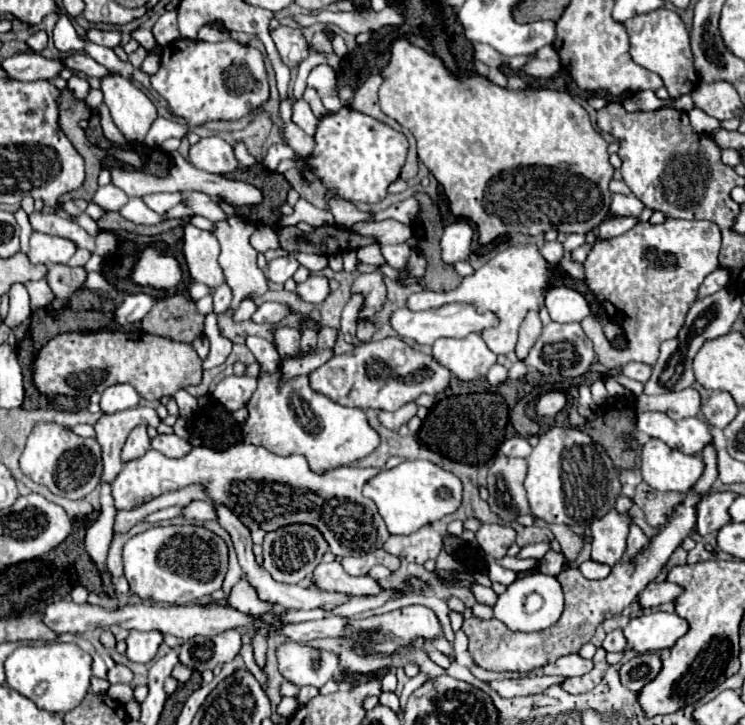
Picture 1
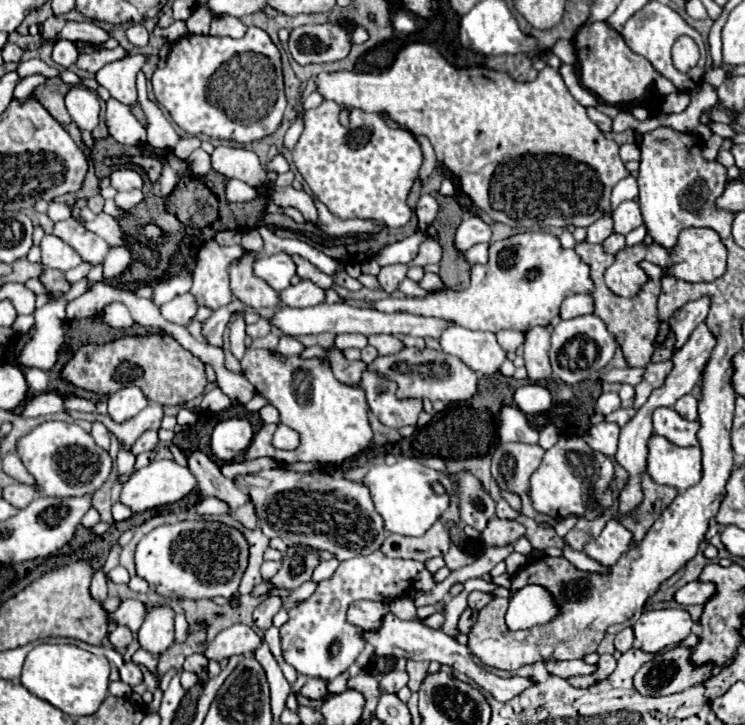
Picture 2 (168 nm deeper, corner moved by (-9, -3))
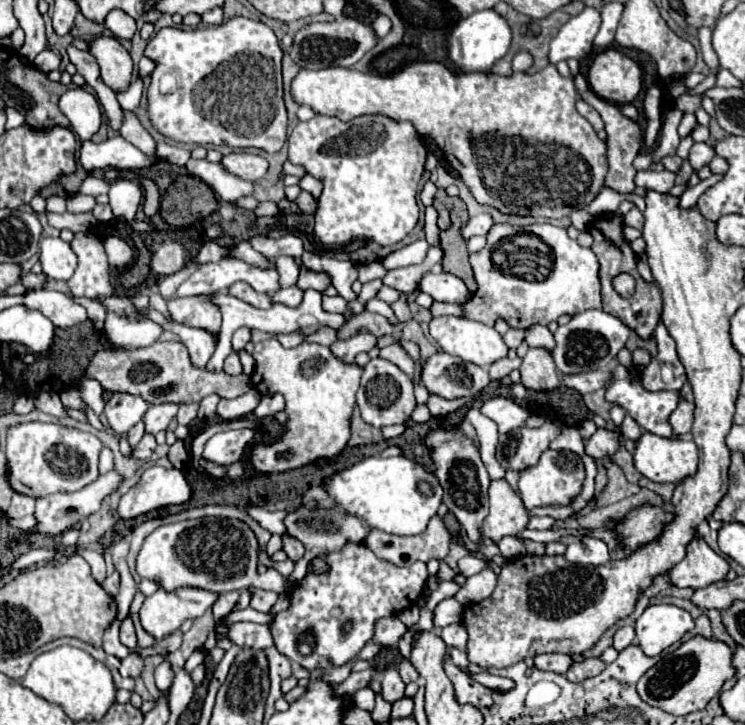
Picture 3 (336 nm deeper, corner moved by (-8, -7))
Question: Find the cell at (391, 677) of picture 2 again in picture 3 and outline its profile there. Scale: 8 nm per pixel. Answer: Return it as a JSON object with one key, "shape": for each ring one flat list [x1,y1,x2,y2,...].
{"shape":[[403,660,403,662,399,664,399,674,401,674,401,678,403,678,405,684,419,680,419,672,417,672,417,668,415,668,409,660]]}

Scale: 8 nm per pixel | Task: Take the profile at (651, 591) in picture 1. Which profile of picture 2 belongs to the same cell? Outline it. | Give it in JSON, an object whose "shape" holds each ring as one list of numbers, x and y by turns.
{"shape":[[696,580,696,582,688,582,686,586,678,588,674,594,674,600,682,606,704,604,712,594,714,594,714,584,704,584]]}

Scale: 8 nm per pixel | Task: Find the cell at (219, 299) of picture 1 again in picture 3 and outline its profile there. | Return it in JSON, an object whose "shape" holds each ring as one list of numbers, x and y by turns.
{"shape":[[137,294,133,298,133,302,139,308,147,308,147,316,153,318,157,324,161,324,163,328,167,328,169,332,175,332,179,336,179,340,187,346,189,356,191,356,191,362,193,364,199,364,199,368,205,368,207,360,215,352,215,338,213,338,213,334,209,334,209,332,205,332,201,328,187,328,183,324,173,324,171,320,163,318,159,312,155,312,155,310,151,310,147,306,147,296,145,294]]}

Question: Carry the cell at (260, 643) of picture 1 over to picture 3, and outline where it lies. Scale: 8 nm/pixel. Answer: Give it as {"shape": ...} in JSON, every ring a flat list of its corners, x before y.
{"shape":[[249,588,251,592,251,608,259,610,259,612,269,612,271,606,275,604,275,600,279,598,275,592,267,592,267,590,259,590,259,588]]}

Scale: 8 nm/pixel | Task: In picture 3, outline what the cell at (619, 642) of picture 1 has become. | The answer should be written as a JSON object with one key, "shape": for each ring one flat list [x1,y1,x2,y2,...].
{"shape":[[623,626,615,632,615,642,613,642,613,648,615,650,623,650,627,646,631,646,635,640,635,628,633,626]]}

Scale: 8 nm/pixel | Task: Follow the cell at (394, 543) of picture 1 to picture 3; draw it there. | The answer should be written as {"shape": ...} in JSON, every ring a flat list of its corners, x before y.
{"shape":[[433,516,419,536,393,536,383,530,373,528,367,534,365,546,375,552,375,556,395,564,407,566,417,560,427,562,431,558,445,558,449,552,451,536,439,516]]}

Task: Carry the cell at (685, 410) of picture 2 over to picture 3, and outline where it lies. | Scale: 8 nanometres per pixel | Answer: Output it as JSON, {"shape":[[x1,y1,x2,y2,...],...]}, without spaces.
{"shape":[[681,400,679,406,673,410,671,414,671,426,675,436,687,436,691,432,691,424,693,424,693,404,687,400]]}

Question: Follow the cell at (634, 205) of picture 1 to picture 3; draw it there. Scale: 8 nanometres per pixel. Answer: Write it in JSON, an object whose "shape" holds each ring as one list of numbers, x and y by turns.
{"shape":[[631,208,631,210,625,214,625,224,641,230,641,228,643,228,643,224,645,224,645,218,643,218,641,210,639,210,639,208]]}

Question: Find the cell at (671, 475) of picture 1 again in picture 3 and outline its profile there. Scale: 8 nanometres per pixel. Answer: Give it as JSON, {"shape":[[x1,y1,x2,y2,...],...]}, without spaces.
{"shape":[[643,432,635,444,633,464,645,478,653,482,679,484,685,476,693,476,697,472,697,446,691,438,663,438,651,432]]}

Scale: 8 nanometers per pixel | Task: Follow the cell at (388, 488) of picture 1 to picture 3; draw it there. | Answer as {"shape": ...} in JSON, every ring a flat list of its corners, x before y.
{"shape":[[403,454,393,458,367,456,335,472,321,486,333,498,339,510,359,516,371,528,379,528,397,536,421,534,427,528,427,522,437,514,443,496,439,480]]}

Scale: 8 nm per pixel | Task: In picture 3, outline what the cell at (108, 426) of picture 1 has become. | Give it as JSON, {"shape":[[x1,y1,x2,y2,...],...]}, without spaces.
{"shape":[[151,404,145,414,145,430,149,434,157,434,161,430,167,430,169,422,175,418,179,410,179,404]]}

